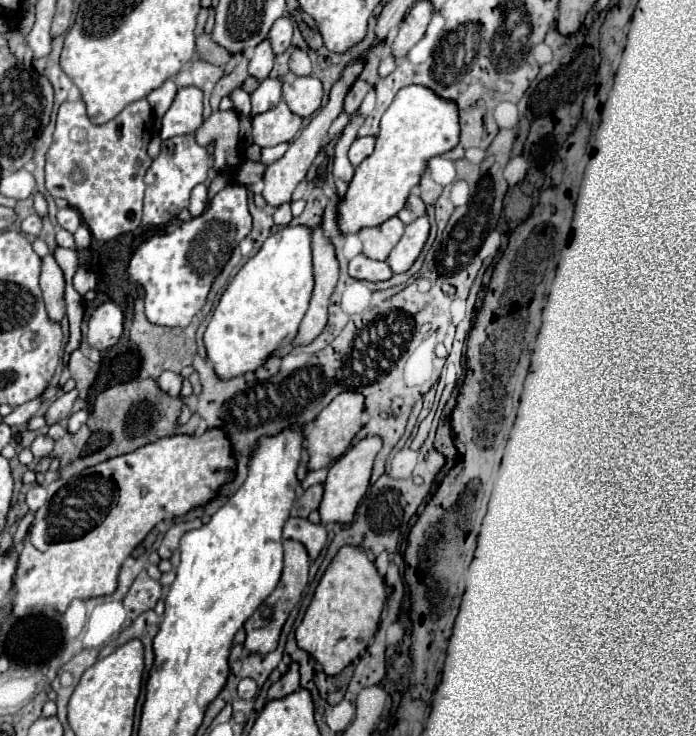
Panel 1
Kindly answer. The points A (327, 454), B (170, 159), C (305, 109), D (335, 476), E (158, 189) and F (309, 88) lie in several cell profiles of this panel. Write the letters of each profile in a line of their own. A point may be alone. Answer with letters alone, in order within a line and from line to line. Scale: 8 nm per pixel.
A
B E
C F
D

